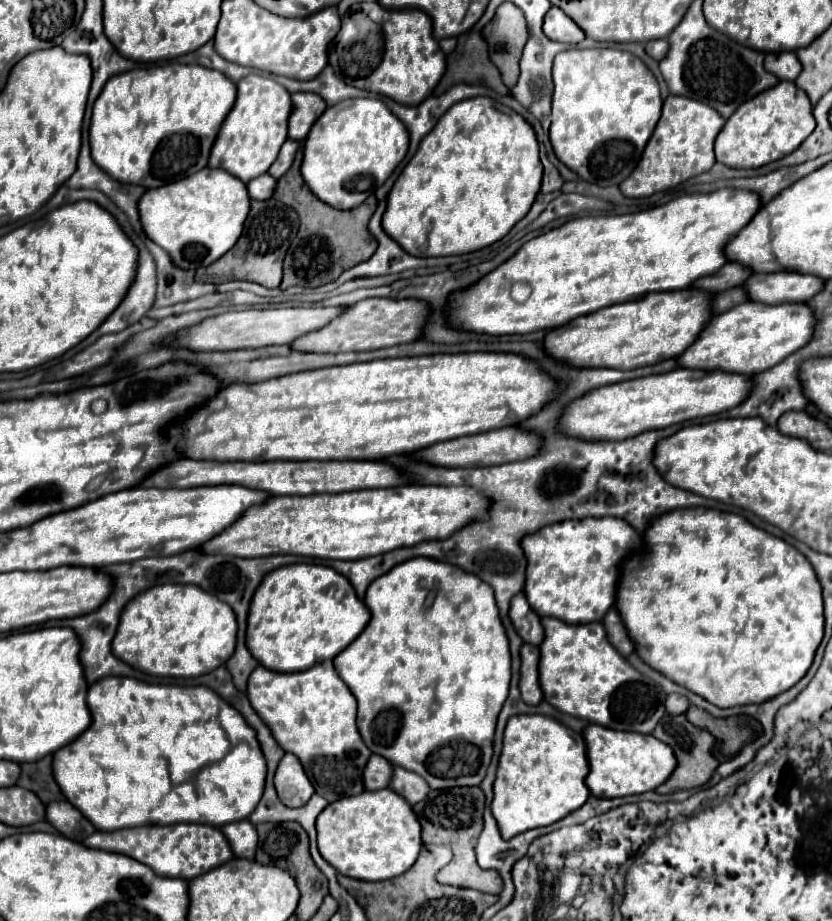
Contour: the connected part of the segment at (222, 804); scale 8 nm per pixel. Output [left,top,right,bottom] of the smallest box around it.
[52,677,266,831]

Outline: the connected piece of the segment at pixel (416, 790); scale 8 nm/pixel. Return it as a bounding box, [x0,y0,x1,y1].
[390,767,430,805]

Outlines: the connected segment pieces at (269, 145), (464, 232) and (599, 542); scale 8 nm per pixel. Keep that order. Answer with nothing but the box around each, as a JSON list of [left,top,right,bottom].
[[208,73,290,183],[382,97,542,257],[522,517,646,625]]

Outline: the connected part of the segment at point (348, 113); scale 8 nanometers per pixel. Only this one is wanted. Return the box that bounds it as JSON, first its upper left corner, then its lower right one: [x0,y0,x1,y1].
[302,99,408,209]

